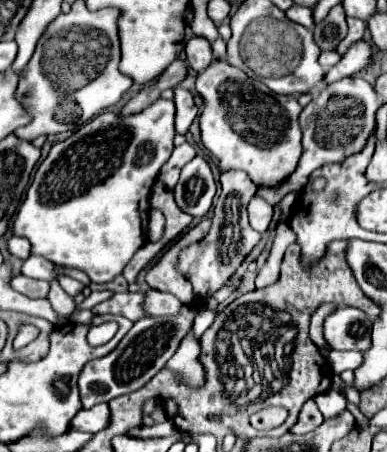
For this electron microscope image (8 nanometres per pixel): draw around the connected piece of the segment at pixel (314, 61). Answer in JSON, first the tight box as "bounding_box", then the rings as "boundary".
{"bounding_box":[262,23,324,95],"boundary":[[[292,23],[292,27],[298,31],[298,35],[302,39],[302,59],[300,59],[300,65],[296,69],[292,69],[292,73],[284,73],[284,77],[266,77],[262,81],[274,93],[282,93],[282,95],[310,93],[324,79],[324,69],[318,63],[320,49],[318,49],[318,45],[312,39],[310,29],[306,29],[302,25],[294,25],[294,23]]]}

